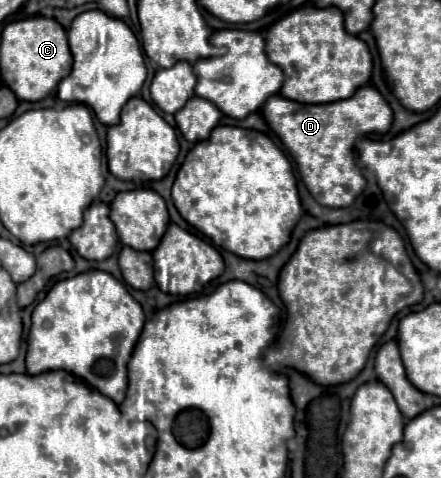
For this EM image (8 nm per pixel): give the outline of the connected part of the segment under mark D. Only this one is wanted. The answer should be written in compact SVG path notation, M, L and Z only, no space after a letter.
M362 86L352 98L330 104L300 104L276 94L266 100L262 116L296 160L298 172L310 194L316 198L316 202L328 208L350 206L366 186L354 158L356 140L370 138L387 142L382 136L392 124L390 106L372 86Z

